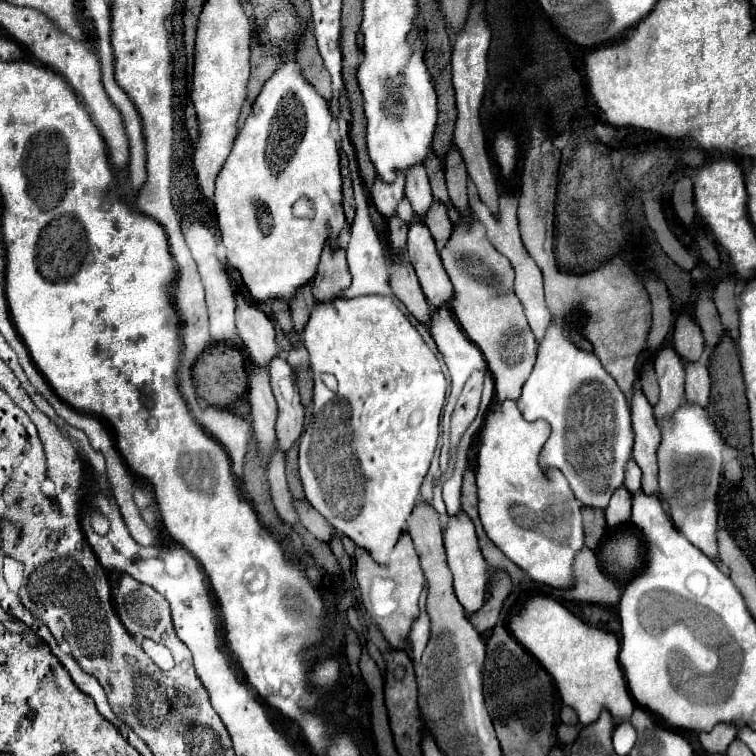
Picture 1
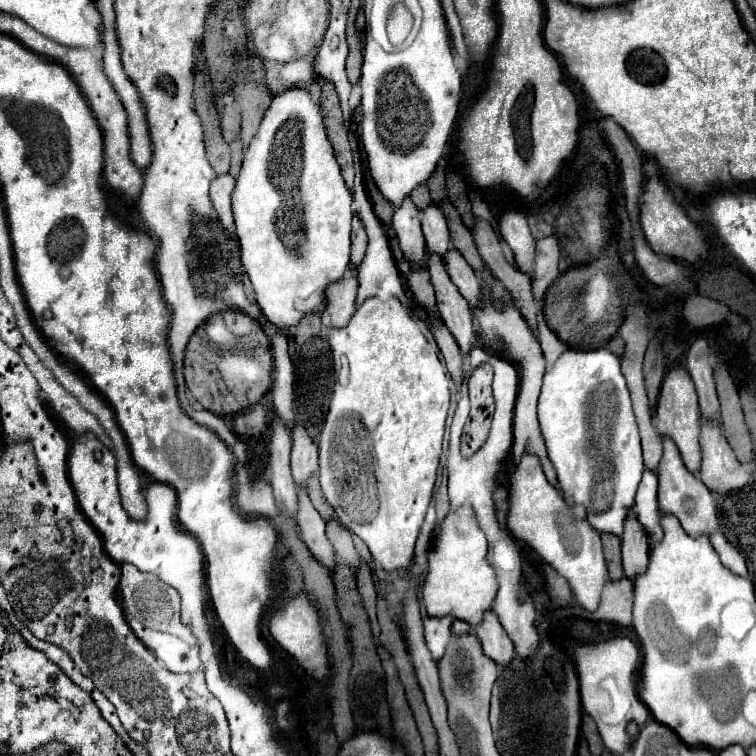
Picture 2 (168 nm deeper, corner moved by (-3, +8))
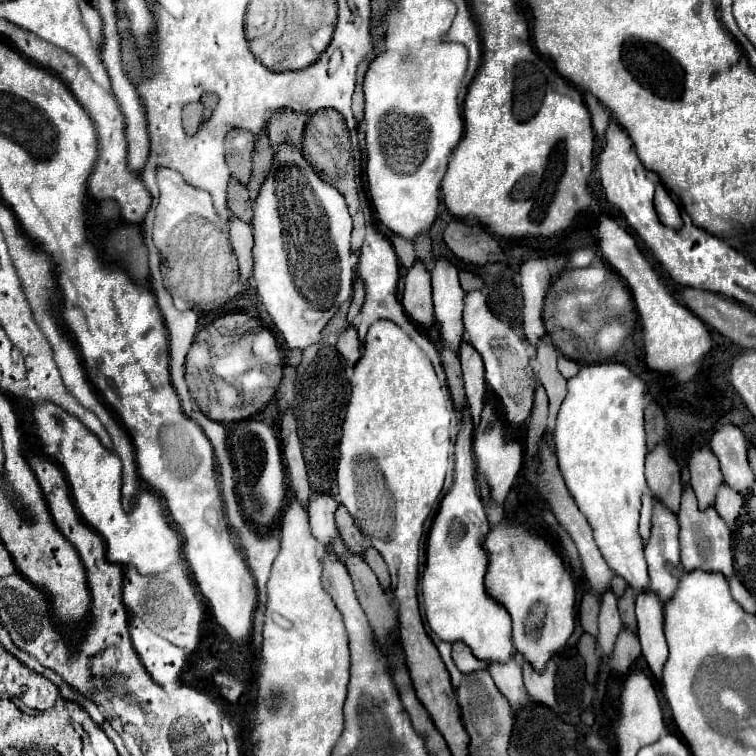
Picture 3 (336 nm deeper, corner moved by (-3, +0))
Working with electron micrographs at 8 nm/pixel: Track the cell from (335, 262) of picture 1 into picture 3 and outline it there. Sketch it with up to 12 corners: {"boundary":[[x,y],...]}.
{"boundary":[[355,327],[343,331],[337,349],[351,367],[361,359]]}

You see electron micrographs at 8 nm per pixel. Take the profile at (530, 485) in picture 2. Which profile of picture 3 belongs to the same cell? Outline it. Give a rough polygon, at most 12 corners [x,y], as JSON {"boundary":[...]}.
{"boundary":[[603,595],[597,643],[611,657],[623,621],[617,599]]}

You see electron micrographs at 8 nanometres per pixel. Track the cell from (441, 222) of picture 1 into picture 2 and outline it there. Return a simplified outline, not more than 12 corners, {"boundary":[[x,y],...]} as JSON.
{"boundary":[[453,245],[445,261],[451,281],[479,305],[479,279]]}

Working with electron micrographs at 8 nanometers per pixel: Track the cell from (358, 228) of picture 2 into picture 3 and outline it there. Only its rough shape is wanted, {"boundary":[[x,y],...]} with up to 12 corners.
{"boundary":[[361,279],[353,287],[347,325],[355,325],[365,299],[365,287]]}

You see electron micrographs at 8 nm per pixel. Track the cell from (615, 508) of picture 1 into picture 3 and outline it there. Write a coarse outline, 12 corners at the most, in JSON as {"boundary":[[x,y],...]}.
{"boundary":[[655,593],[637,595],[643,657],[663,681],[667,641]]}

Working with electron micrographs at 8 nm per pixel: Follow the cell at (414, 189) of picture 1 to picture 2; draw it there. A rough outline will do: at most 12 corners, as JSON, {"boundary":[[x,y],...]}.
{"boundary":[[431,201],[423,213],[427,249],[443,257],[449,247],[443,211]]}

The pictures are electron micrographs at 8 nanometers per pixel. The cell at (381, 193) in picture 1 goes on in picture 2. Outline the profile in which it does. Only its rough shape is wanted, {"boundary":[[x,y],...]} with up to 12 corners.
{"boundary":[[405,197],[391,227],[405,259],[425,263],[421,211]]}

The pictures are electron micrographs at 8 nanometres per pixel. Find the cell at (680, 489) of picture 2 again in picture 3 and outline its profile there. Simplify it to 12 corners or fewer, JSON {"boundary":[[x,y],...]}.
{"boundary":[[683,491],[681,565],[733,577],[731,531]]}

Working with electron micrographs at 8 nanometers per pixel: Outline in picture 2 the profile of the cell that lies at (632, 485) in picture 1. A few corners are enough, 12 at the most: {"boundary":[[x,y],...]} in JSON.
{"boundary":[[643,471],[635,511],[649,533],[649,543],[661,539],[657,507],[657,475]]}

